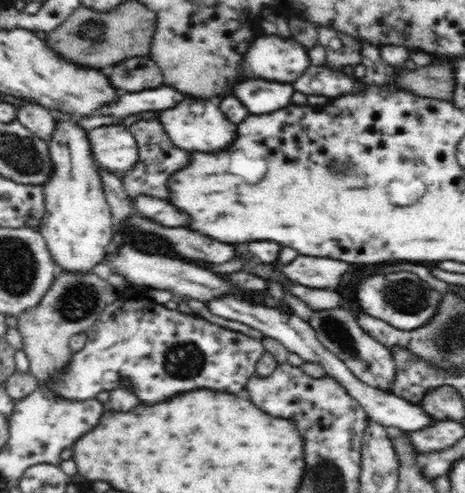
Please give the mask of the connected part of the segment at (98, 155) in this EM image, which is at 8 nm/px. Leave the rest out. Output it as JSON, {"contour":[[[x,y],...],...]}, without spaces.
{"contour":[[[122,124],[91,129],[88,140],[96,163],[115,175],[128,172],[137,163],[137,140]]]}

